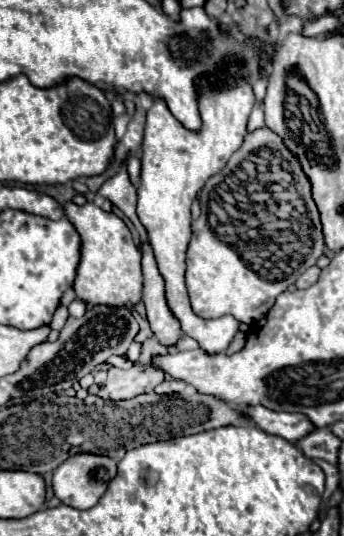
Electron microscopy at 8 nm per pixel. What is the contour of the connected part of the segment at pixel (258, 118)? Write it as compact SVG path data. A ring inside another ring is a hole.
M255 103L253 111L251 111L251 117L249 117L249 125L247 125L247 129L251 131L251 129L263 127L263 125L265 125L265 119L263 119L263 107L261 107L261 103Z

